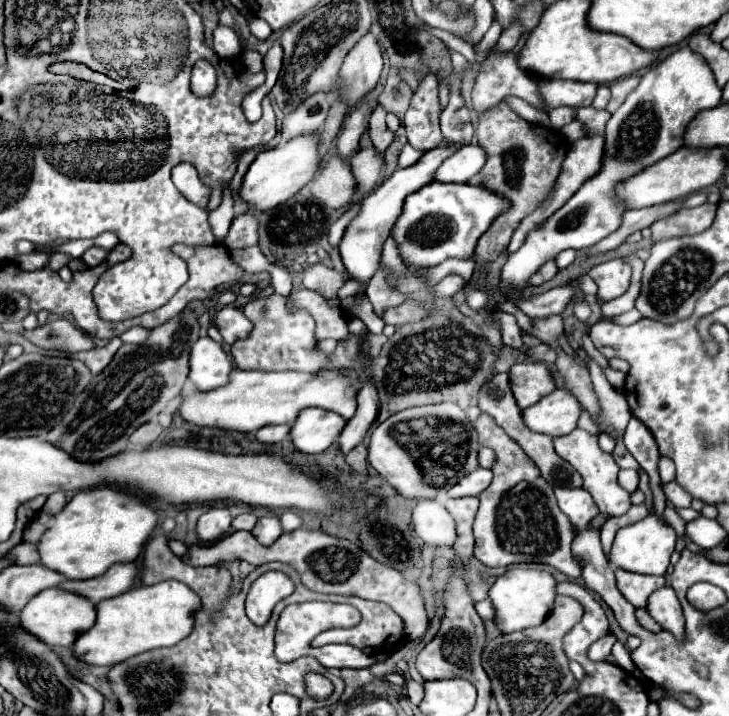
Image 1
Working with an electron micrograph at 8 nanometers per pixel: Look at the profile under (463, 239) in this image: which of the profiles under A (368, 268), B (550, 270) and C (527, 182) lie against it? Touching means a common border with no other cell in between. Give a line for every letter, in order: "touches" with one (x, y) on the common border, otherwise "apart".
A: touches (403, 203)
B: apart
C: touches (495, 217)

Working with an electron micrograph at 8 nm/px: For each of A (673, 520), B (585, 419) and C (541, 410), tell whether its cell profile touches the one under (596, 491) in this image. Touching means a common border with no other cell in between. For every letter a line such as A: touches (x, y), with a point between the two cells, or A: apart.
A: apart
B: touches (586, 430)
C: touches (565, 434)

